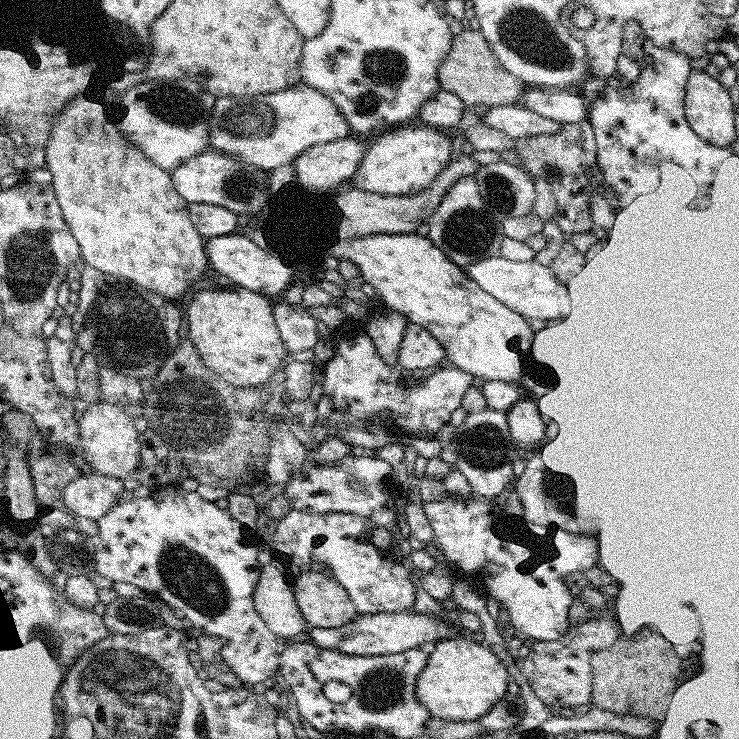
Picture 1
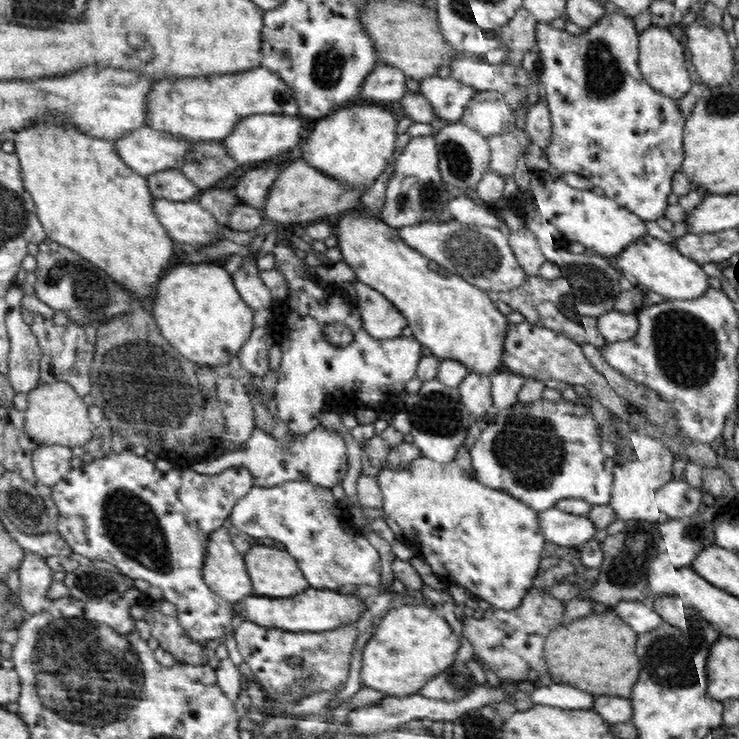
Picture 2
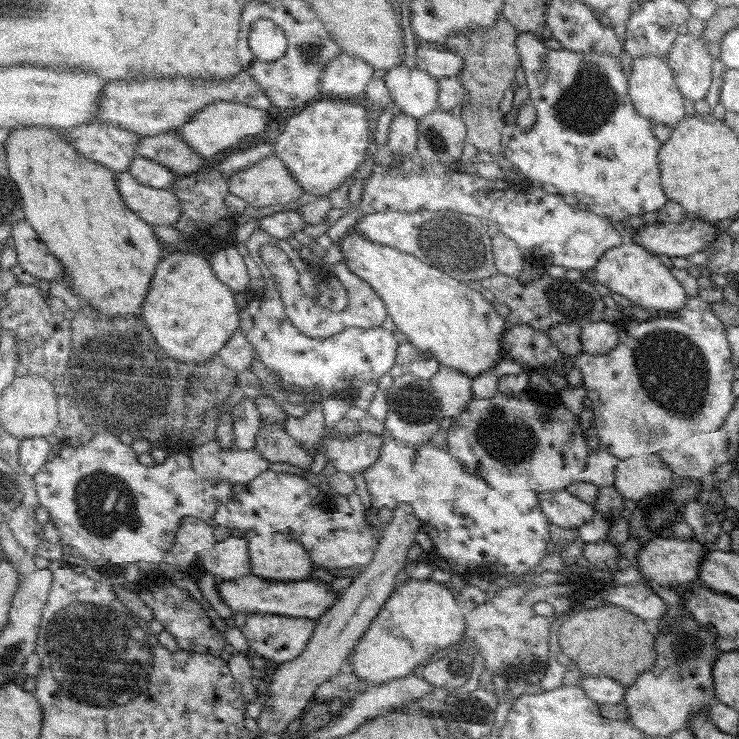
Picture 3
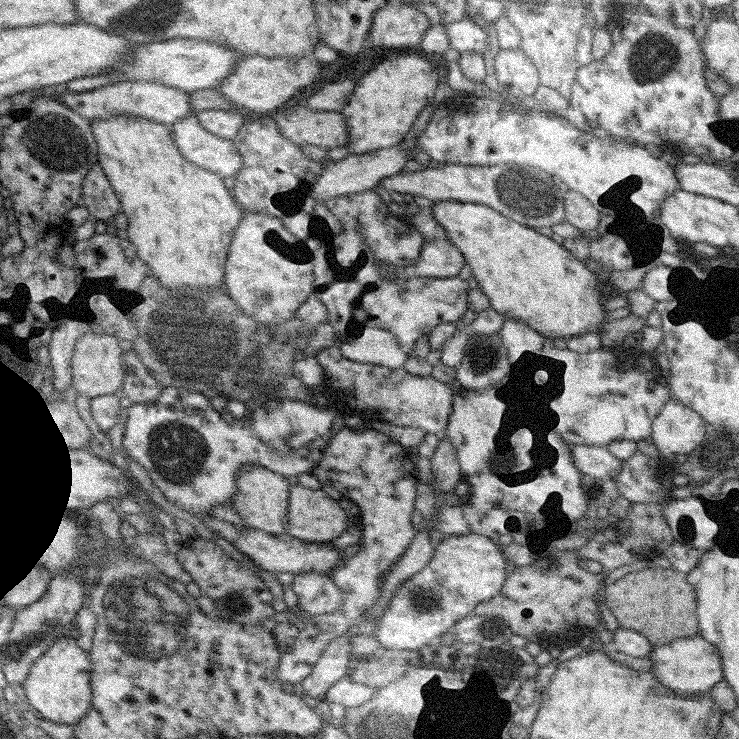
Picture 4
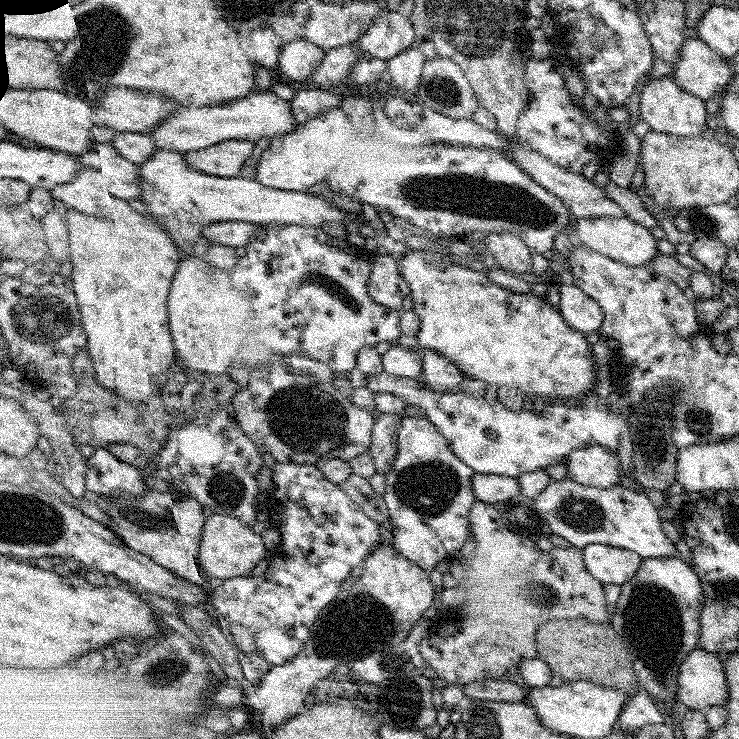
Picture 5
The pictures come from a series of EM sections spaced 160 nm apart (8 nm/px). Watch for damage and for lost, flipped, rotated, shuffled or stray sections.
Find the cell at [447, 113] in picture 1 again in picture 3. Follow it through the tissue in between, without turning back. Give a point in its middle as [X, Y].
[346, 76]

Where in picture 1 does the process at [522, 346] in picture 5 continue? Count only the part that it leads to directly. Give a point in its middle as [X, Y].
[411, 273]

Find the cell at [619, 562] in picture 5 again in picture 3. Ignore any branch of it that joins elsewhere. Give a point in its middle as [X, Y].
[669, 561]

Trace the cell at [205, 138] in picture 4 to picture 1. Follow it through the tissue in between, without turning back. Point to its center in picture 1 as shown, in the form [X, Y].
[241, 258]

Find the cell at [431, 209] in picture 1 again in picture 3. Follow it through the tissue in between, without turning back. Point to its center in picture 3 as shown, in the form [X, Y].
[269, 183]

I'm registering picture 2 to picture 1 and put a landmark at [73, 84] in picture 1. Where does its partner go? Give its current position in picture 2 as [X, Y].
[33, 56]

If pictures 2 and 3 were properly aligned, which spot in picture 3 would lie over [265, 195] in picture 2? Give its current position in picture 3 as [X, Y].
[245, 185]

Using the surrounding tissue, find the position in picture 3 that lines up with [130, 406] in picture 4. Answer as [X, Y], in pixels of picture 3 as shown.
[53, 452]

